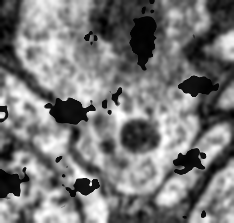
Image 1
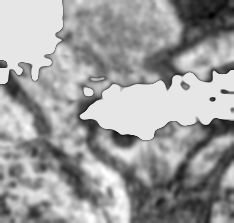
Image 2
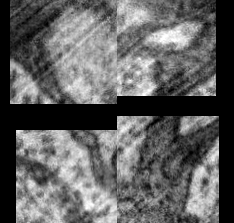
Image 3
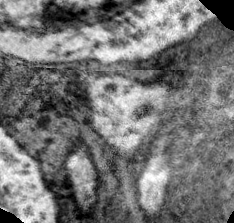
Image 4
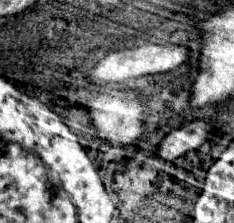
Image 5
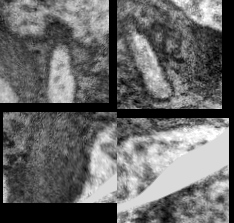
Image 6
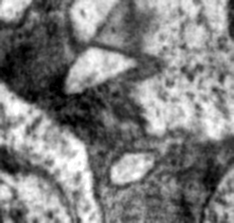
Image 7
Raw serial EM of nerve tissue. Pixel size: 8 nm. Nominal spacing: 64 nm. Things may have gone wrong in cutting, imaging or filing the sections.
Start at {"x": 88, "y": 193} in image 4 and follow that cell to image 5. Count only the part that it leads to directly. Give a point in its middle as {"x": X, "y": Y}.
{"x": 186, "y": 139}

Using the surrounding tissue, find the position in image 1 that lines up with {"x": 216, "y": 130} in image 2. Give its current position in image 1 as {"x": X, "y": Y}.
{"x": 195, "y": 132}

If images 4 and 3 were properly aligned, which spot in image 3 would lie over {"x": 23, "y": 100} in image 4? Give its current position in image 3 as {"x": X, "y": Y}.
{"x": 152, "y": 213}

